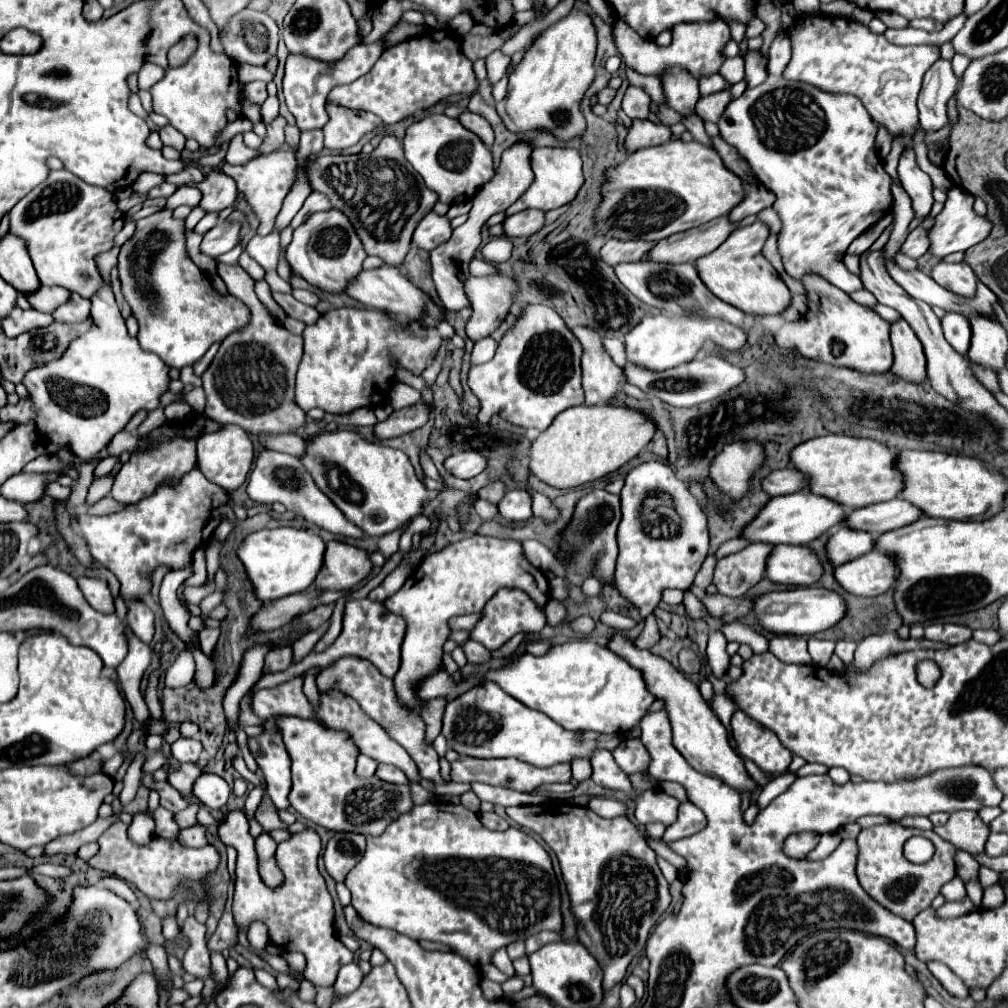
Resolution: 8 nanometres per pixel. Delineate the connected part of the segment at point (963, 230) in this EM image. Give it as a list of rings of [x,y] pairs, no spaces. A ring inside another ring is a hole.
[[[951,186],[947,190],[947,202],[943,212],[934,219],[935,226],[929,229],[929,251],[935,256],[947,256],[953,252],[965,252],[971,246],[983,242],[991,232],[991,222],[973,212],[973,196],[959,186]],[[941,248],[941,252],[939,252]]]

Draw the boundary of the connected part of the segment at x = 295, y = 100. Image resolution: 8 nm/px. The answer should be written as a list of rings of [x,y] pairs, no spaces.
[[[373,42],[373,44],[357,44],[351,48],[351,52],[347,52],[347,56],[343,56],[343,60],[335,62],[335,64],[323,64],[315,58],[303,56],[303,54],[289,54],[287,62],[285,62],[285,78],[283,78],[283,96],[285,96],[285,104],[289,108],[289,112],[297,118],[297,126],[299,128],[323,128],[329,120],[327,112],[323,110],[325,106],[325,98],[327,92],[331,92],[333,86],[337,84],[351,84],[357,78],[365,76],[373,64],[379,60],[383,52],[383,42]]]

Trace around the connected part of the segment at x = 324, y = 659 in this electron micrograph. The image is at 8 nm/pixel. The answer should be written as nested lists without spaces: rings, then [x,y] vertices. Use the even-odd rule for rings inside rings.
[[[369,598],[347,600],[345,602],[345,614],[343,614],[343,632],[325,652],[321,652],[321,654],[311,652],[305,660],[292,665],[284,671],[263,674],[255,684],[255,689],[275,687],[298,675],[302,675],[309,668],[315,668],[315,666],[321,666],[321,668],[331,666],[341,656],[361,656],[361,658],[373,662],[379,668],[379,672],[383,672],[383,676],[393,678],[395,672],[399,670],[401,642],[403,642],[405,630],[407,630],[405,620],[401,616],[395,616],[393,612],[389,612],[383,602],[375,602],[375,600],[369,600]]]

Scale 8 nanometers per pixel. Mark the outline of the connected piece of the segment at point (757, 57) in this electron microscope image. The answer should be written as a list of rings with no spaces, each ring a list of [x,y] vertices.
[[[749,50],[749,54],[745,56],[745,82],[747,82],[747,88],[759,86],[761,82],[765,82],[765,78],[767,78],[767,60],[759,52]]]

